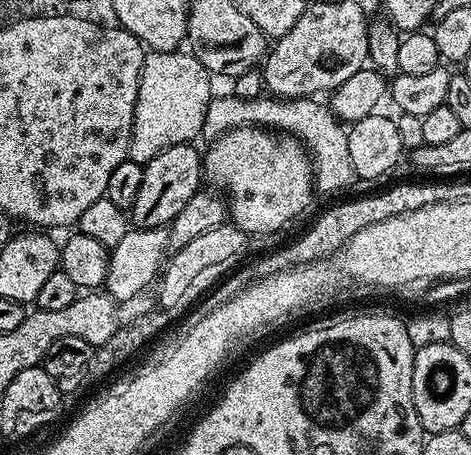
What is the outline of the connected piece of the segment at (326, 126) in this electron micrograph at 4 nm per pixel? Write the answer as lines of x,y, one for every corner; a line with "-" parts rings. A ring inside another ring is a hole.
233,93
212,96
205,111
201,137
214,142
225,132
237,127
261,126
284,134
294,135
311,152
313,183
316,190
335,193
347,188
357,176
350,160
348,128
340,123
328,104
307,96
305,98
281,99
262,95
258,99
237,98

